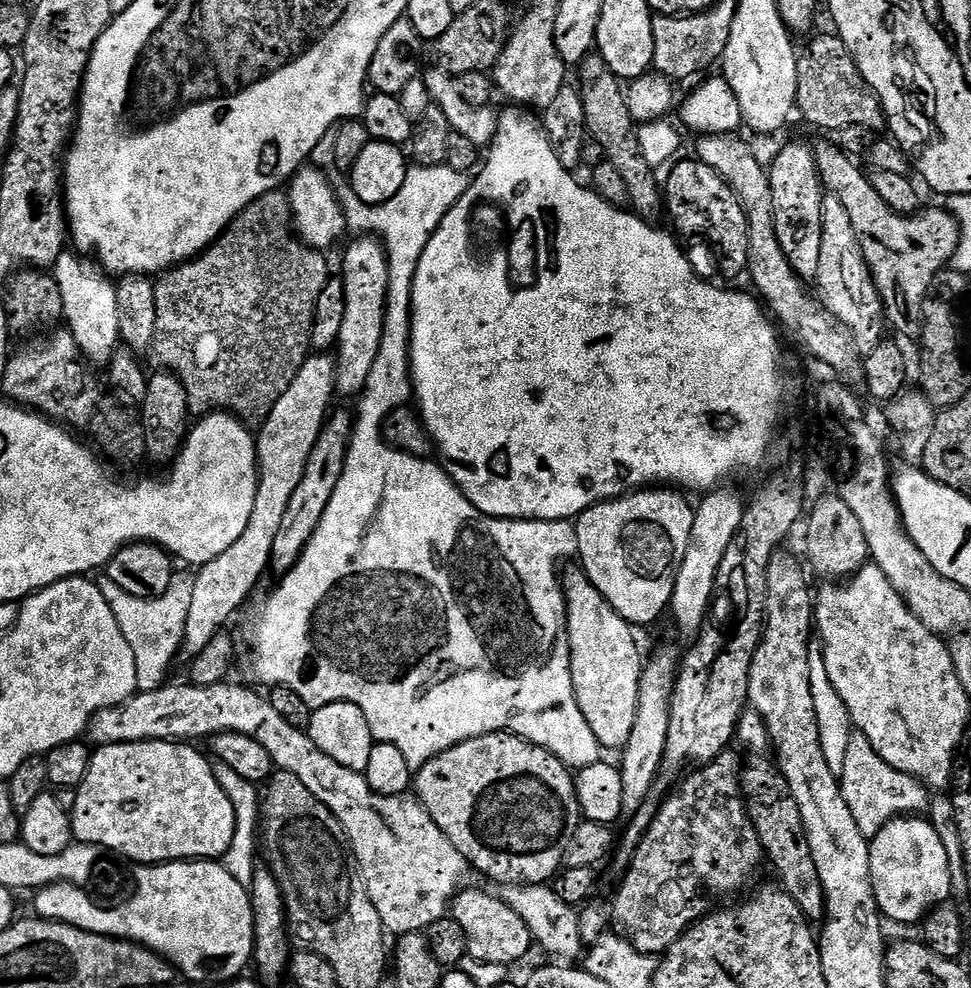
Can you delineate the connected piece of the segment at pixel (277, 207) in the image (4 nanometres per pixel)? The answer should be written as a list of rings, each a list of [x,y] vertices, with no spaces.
[[[277,190],[262,194],[262,198],[250,202],[250,206],[246,206],[246,210],[242,210],[232,219],[225,232],[209,248],[204,249],[199,256],[178,264],[175,268],[167,269],[155,281],[158,322],[154,322],[154,342],[151,351],[156,352],[157,358],[164,363],[161,365],[174,373],[186,388],[188,411],[193,417],[203,418],[211,416],[214,412],[226,412],[248,426],[262,425],[266,422],[266,418],[270,418],[278,398],[282,398],[290,382],[298,378],[298,370],[302,370],[302,366],[313,351],[314,306],[318,306],[318,294],[322,294],[322,286],[326,286],[326,282],[330,279],[328,260],[324,256],[327,255],[323,251],[309,248],[298,239],[292,222],[292,209],[288,206],[287,191]]]

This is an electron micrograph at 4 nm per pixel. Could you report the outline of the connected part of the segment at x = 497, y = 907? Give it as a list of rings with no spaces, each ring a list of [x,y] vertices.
[[[468,888],[457,892],[450,905],[450,916],[462,926],[466,934],[468,956],[484,964],[516,964],[531,948],[534,941],[526,922],[499,895],[491,896],[480,888]]]

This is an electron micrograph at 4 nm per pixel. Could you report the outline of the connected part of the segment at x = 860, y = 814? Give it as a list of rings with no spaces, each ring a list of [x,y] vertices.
[[[853,731],[850,743],[846,745],[846,763],[842,765],[838,779],[846,806],[850,806],[854,822],[858,822],[858,830],[869,838],[877,836],[892,820],[929,811],[929,789],[910,774],[894,770],[894,766],[890,766],[890,762],[886,762],[874,746],[870,746],[870,738],[860,732]]]

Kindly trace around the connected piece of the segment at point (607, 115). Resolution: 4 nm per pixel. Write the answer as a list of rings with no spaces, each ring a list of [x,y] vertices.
[[[589,54],[585,60],[581,60],[578,71],[580,71],[578,91],[586,106],[587,135],[594,142],[598,142],[598,146],[602,146],[606,163],[614,166],[614,170],[618,170],[619,176],[626,181],[631,211],[642,220],[659,221],[656,219],[659,218],[660,212],[662,216],[665,211],[666,200],[662,195],[661,185],[660,188],[656,185],[657,173],[643,157],[639,134],[628,109],[625,85],[598,54]]]

